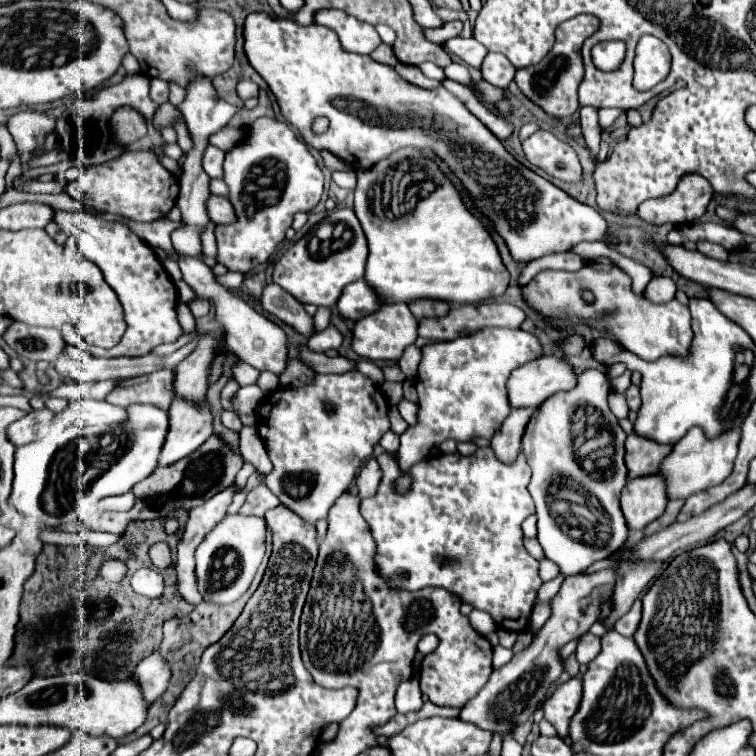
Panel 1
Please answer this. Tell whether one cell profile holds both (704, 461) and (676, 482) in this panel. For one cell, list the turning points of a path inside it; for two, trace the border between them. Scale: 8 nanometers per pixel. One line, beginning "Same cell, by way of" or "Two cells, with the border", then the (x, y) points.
Same cell, by way of (687, 470)

